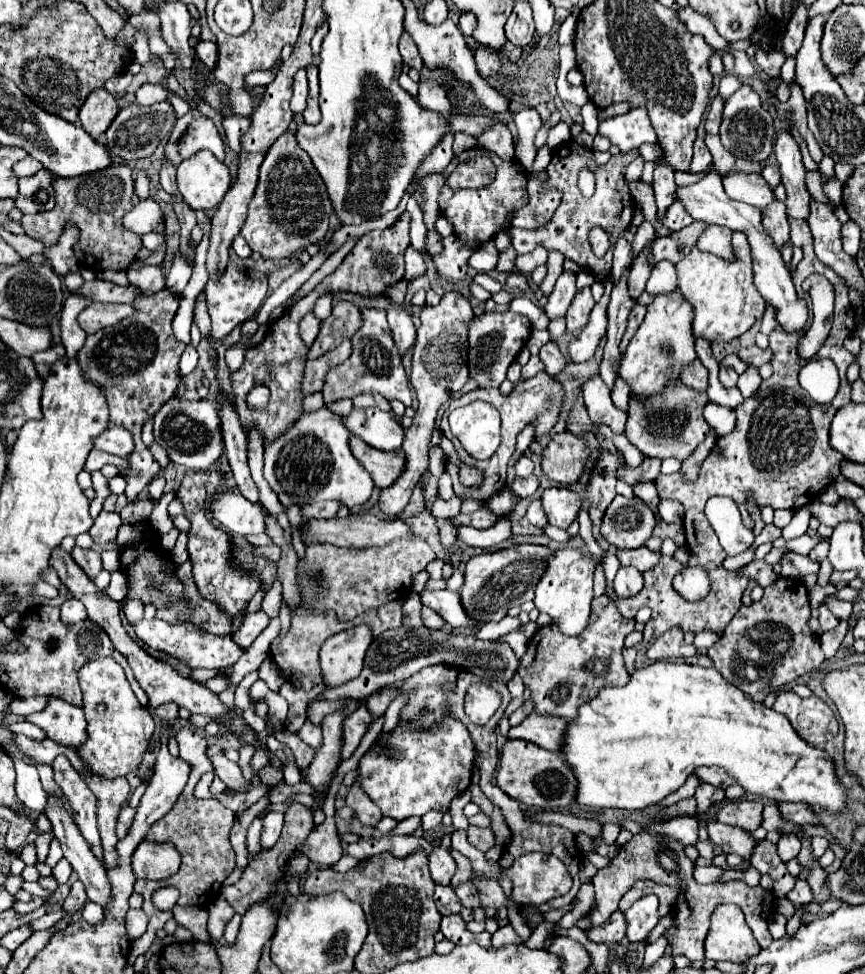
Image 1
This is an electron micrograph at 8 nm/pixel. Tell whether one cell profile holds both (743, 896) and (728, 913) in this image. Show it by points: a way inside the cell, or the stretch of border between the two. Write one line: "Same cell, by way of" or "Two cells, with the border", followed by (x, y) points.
Two cells, with the border (705, 959), (705, 941), (709, 932), (711, 915), (716, 906), (727, 903), (741, 907), (745, 919), (754, 933), (755, 941), (758, 941), (761, 949)

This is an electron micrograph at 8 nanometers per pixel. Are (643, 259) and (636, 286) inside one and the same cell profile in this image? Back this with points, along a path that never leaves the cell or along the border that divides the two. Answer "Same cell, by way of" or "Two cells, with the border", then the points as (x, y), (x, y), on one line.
Same cell, by way of (639, 273)

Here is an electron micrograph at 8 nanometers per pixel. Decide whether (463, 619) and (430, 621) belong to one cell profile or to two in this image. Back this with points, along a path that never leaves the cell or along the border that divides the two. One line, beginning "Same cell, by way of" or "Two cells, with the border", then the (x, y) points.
Two cells, with the border (423, 606), (430, 607), (432, 610), (434, 610), (434, 612), (440, 614), (440, 616), (442, 616), (443, 618), (443, 621), (446, 621), (447, 627)

